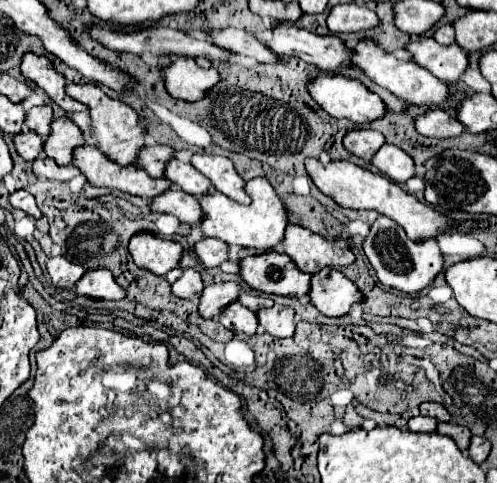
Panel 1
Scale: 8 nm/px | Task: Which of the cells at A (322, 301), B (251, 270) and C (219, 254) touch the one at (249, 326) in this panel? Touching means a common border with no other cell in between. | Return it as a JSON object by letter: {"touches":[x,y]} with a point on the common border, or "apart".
{"A":"apart","B":"apart","C":"apart"}

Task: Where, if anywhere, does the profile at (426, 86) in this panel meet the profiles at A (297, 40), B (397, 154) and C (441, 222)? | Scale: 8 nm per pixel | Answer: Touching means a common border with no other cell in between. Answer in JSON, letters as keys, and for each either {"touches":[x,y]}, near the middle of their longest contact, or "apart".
{"A":{"touches":[351,56]},"B":"apart","C":"apart"}

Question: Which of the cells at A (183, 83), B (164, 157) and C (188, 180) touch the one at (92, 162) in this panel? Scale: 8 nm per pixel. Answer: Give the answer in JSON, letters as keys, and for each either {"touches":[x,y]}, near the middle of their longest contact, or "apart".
{"A":"apart","B":{"touches":[147,172]},"C":{"touches":[168,180]}}

